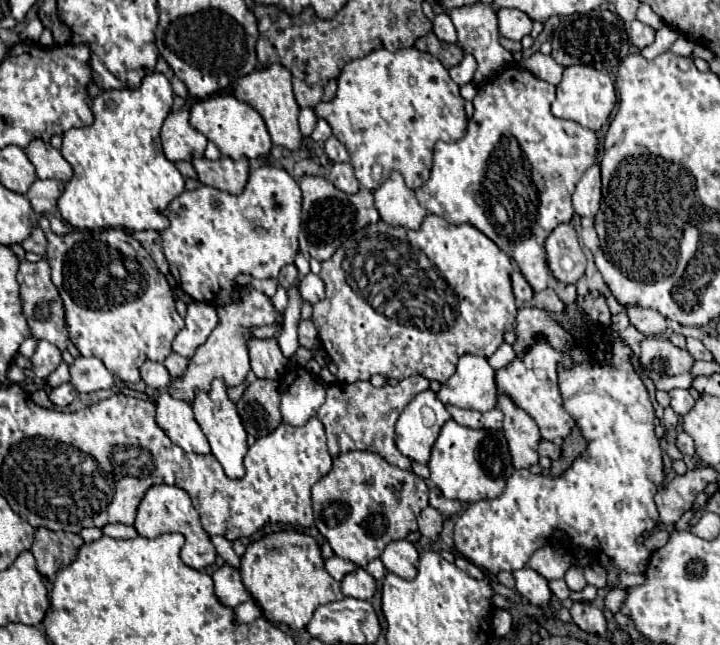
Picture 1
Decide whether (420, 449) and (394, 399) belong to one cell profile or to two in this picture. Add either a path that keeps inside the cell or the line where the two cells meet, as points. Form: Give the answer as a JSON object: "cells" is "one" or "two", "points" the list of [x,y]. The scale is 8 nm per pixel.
{"cells":"two","points":[[412,462],[409,458],[403,456],[397,448],[395,444],[395,428],[397,420],[407,407],[407,404],[422,392]]}

